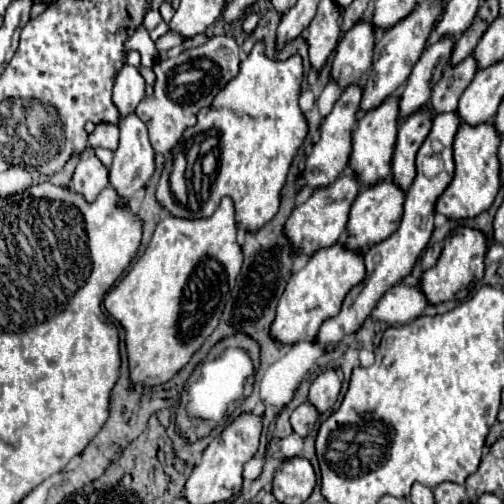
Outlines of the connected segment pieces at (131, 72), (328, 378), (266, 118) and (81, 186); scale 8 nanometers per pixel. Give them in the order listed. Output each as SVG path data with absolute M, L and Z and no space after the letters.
M123 66L113 86L113 104L119 110L121 120L135 112L137 104L145 96L145 80L139 76L135 66Z
M329 368L313 380L313 384L309 388L309 402L315 404L319 412L327 412L335 404L339 390L341 390L339 370Z
M255 44L251 54L241 62L239 74L215 96L211 108L203 108L199 112L197 124L193 128L189 128L185 134L185 138L193 138L193 142L207 134L217 136L217 146L211 148L215 152L215 160L217 160L215 170L213 170L215 174L203 172L201 162L193 162L193 168L189 168L189 176L187 176L187 198L177 200L177 196L173 194L173 190L169 186L171 160L173 160L173 156L169 156L165 162L161 180L157 184L157 202L175 218L199 220L199 218L209 218L221 204L221 198L229 196L229 198L233 198L233 204L235 204L237 226L245 228L251 234L259 232L277 214L279 202L281 202L281 190L287 182L291 162L307 136L307 124L305 124L305 118L303 118L303 114L299 110L299 102L297 102L301 80L303 80L303 66L301 66L299 56L291 56L285 62L273 62L273 60L265 58L263 44Z
M85 158L77 164L73 180L71 180L71 188L73 192L81 194L87 202L93 202L97 198L97 194L109 184L109 176L107 176L107 168L95 158Z

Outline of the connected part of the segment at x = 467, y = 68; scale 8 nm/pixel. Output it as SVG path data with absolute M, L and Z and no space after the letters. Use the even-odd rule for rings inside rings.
M469 54L463 62L455 66L447 66L441 80L433 88L431 112L439 114L457 110L457 100L461 98L463 90L471 84L475 72L477 72L477 60L473 54Z

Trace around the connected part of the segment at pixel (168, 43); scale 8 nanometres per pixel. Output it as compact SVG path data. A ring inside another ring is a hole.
M167 32L167 34L163 34L159 40L155 40L155 48L157 48L159 52L163 52L163 50L169 50L169 48L173 48L173 46L179 46L183 40L185 40L185 38L183 38L183 36L177 36L175 32Z

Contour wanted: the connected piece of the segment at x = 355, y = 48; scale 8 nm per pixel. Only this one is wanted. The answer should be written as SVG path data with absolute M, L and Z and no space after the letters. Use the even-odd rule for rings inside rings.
M371 20L355 22L337 46L331 66L331 78L337 82L347 80L347 86L359 82L363 74L371 68L375 38L377 30Z

